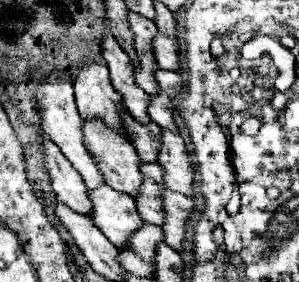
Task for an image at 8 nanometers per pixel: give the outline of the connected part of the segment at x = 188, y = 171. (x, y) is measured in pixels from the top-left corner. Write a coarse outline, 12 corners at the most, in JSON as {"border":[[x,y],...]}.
{"border":[[164,129],[166,187],[194,197],[194,167],[180,135]]}

